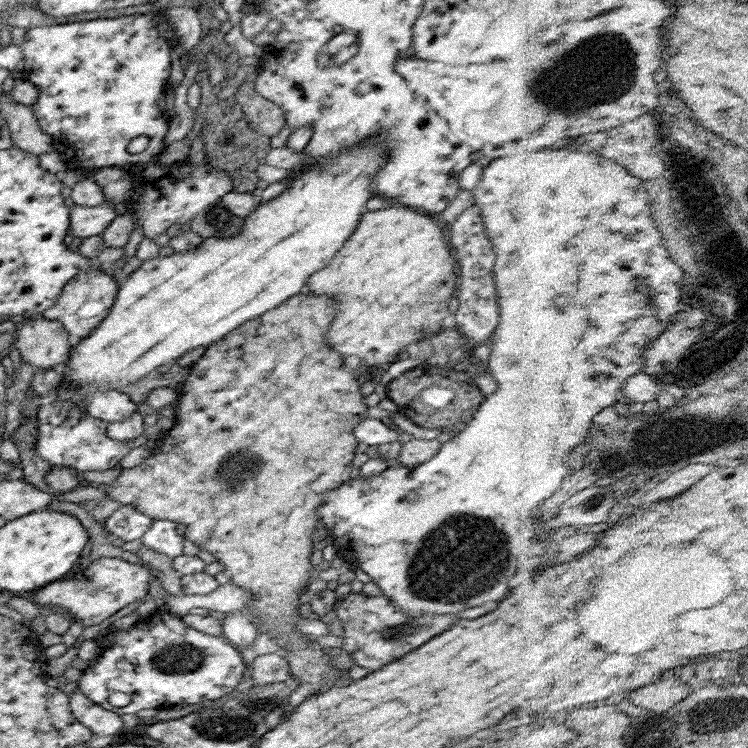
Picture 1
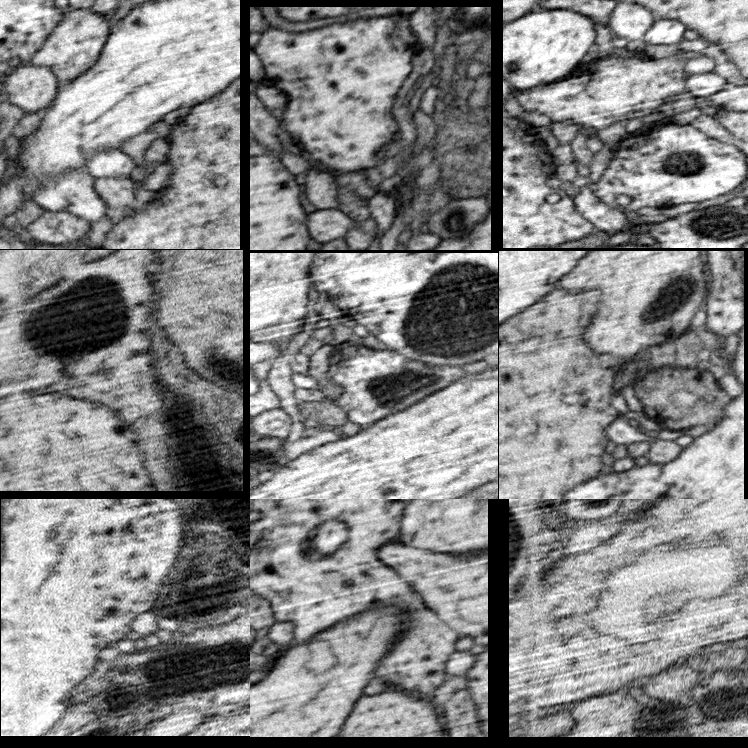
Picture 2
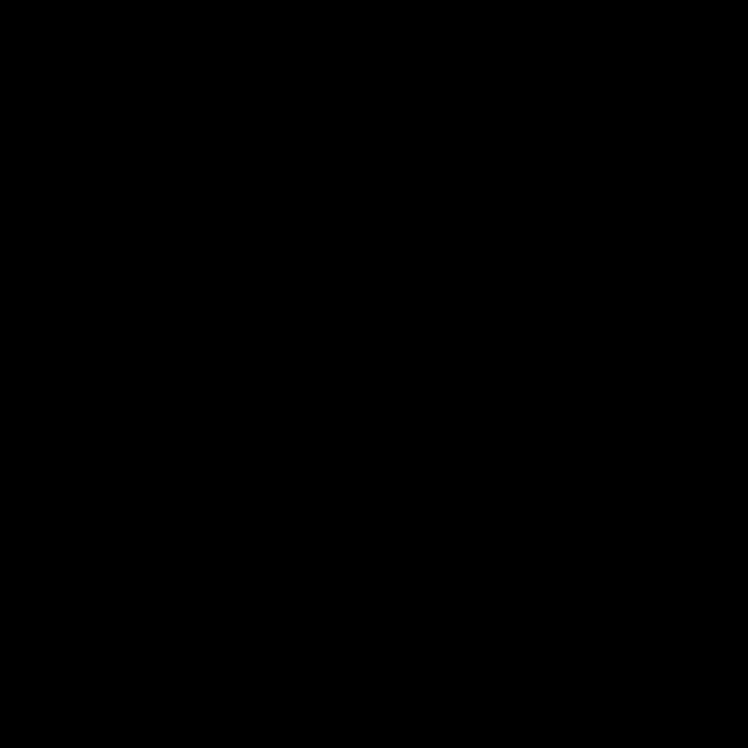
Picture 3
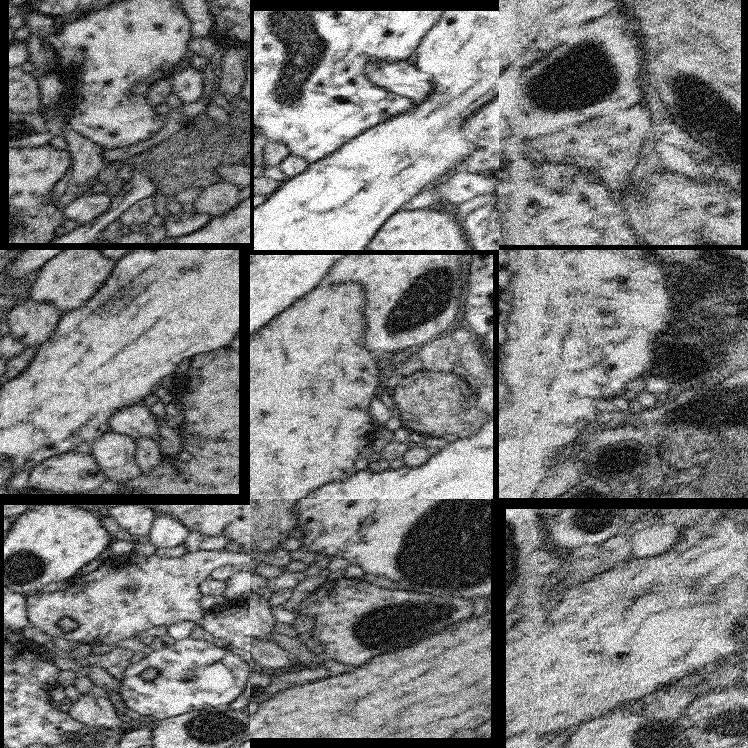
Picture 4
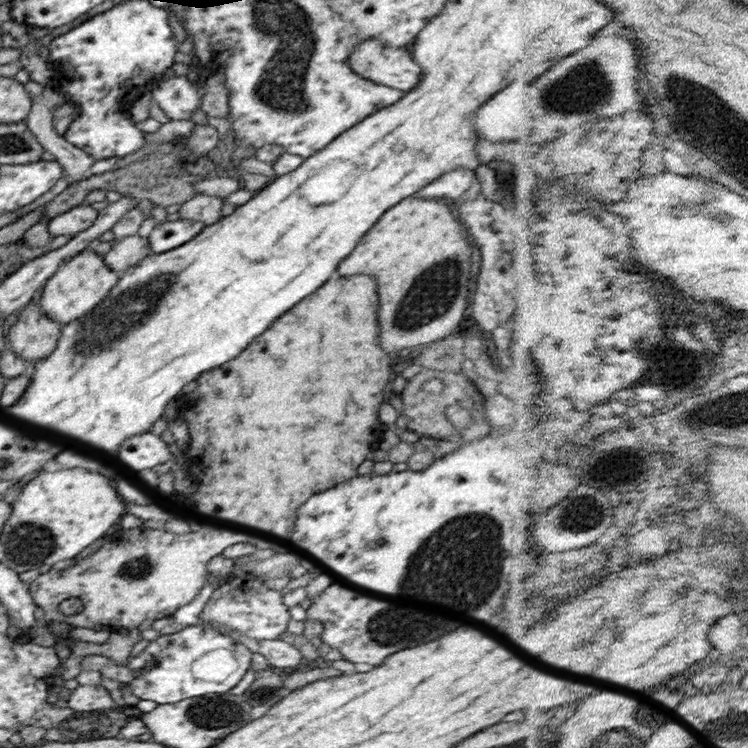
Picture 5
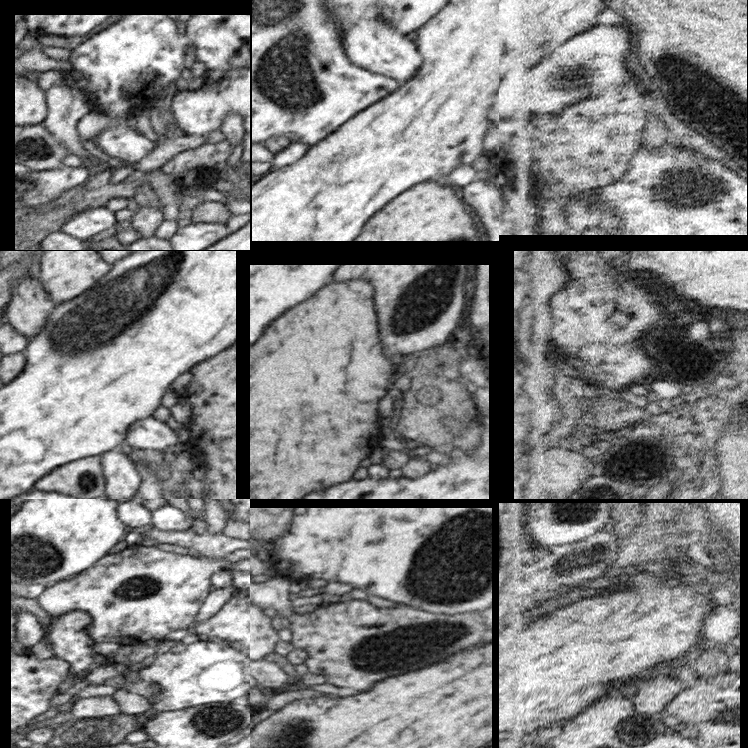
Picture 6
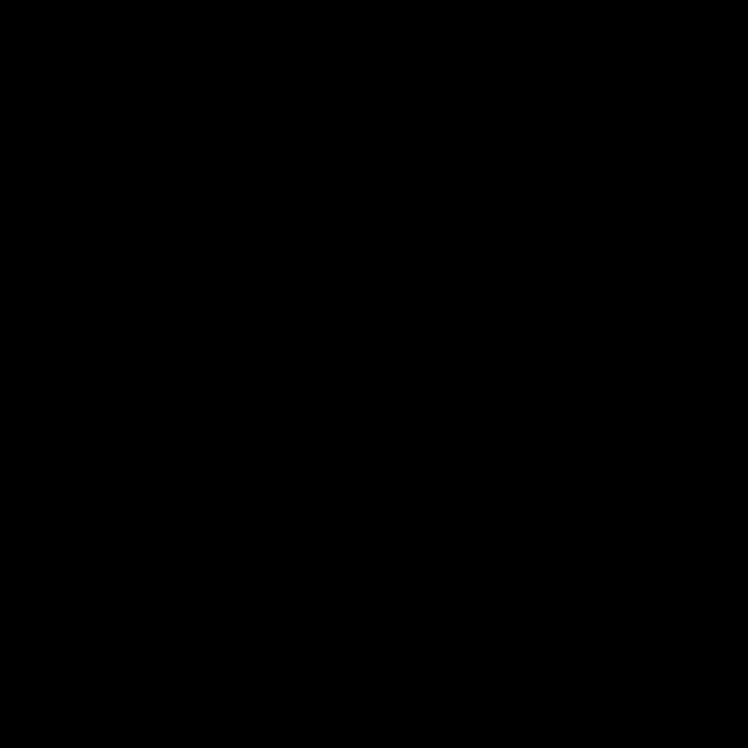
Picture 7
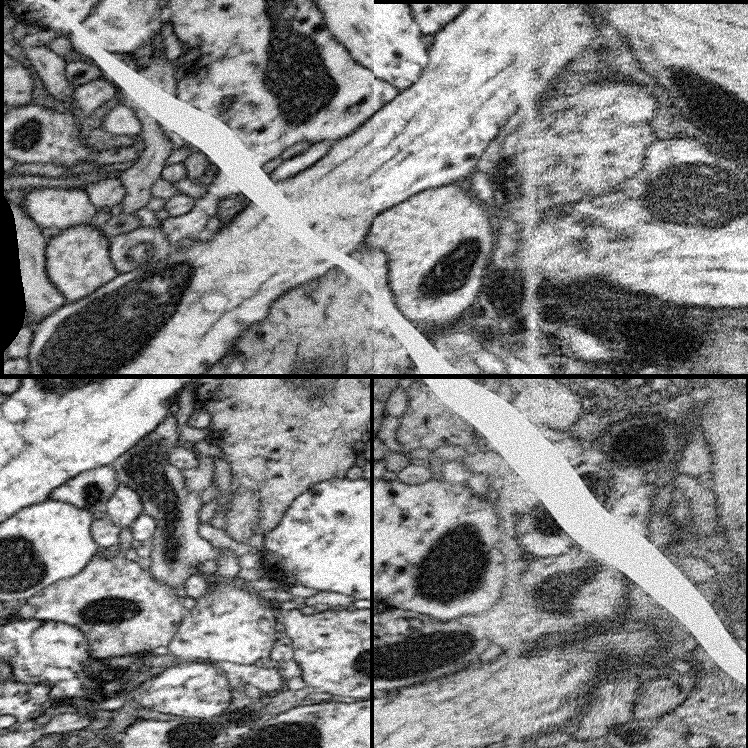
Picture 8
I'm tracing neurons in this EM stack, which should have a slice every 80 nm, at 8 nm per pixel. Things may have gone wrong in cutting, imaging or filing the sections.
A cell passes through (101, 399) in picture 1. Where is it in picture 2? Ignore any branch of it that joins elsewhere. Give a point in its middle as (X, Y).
(111, 163)

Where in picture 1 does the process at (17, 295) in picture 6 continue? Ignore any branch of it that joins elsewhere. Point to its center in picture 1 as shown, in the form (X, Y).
(45, 345)

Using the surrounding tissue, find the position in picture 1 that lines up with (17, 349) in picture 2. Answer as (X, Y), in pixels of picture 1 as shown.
(522, 108)

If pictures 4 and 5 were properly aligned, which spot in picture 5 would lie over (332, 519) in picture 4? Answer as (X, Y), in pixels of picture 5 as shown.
(332, 545)

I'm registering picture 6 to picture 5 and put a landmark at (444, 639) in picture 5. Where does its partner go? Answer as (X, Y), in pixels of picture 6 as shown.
(428, 666)

